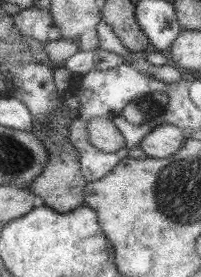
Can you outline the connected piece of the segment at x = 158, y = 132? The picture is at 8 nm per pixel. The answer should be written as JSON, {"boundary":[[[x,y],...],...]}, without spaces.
{"boundary":[[[161,124],[145,134],[138,146],[147,158],[163,159],[177,152],[183,146],[183,142],[185,142],[185,137],[179,128]]]}

